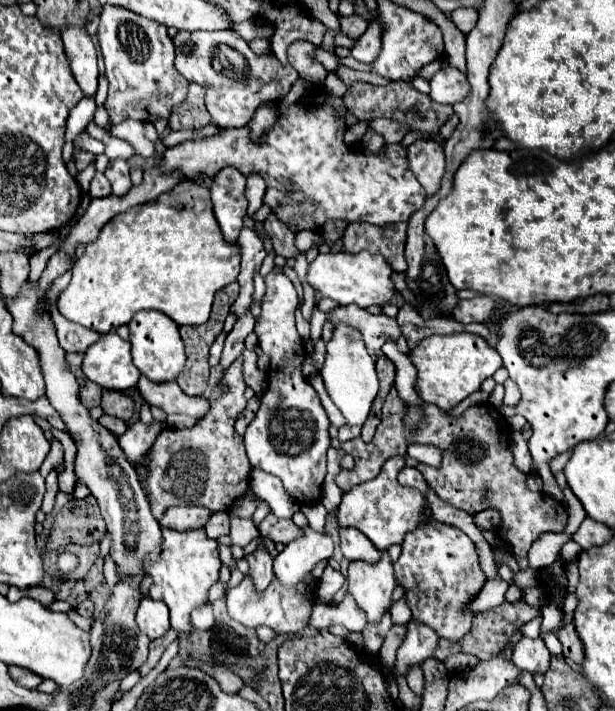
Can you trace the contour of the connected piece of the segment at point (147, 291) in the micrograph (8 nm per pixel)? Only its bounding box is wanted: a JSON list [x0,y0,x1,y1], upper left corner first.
[58,181,240,333]

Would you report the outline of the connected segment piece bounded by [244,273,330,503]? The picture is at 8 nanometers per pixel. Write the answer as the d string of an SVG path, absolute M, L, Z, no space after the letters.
M268 273L264 281L266 295L262 299L262 317L256 323L254 333L258 335L260 349L270 357L268 389L260 397L256 417L246 427L244 445L252 467L280 477L286 491L296 497L298 503L310 503L322 495L326 451L330 447L330 421L316 389L302 373L306 349L294 323L294 313L298 307L296 289L284 273Z

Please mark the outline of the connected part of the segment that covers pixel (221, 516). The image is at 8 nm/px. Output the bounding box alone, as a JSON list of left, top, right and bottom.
[204,512,230,539]

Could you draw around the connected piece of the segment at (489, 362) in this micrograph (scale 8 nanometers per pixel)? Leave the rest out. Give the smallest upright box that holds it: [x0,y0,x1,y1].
[410,333,502,411]

